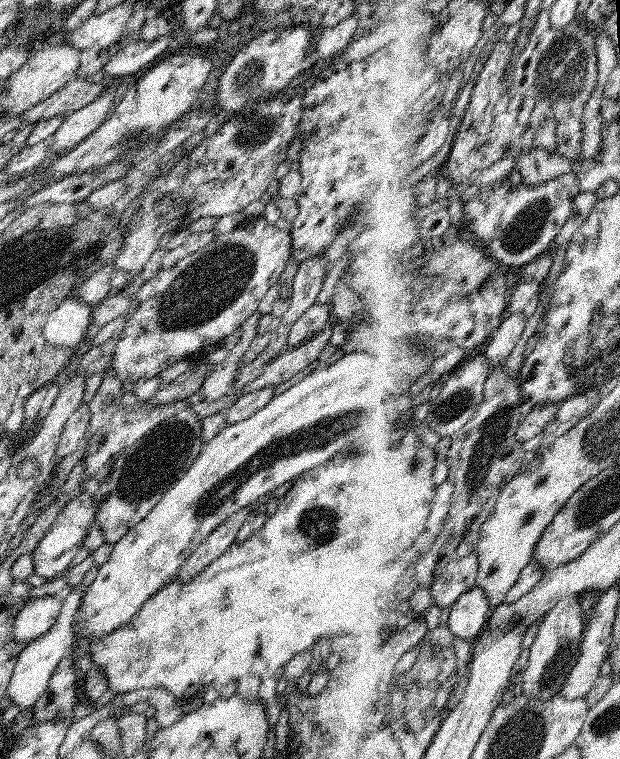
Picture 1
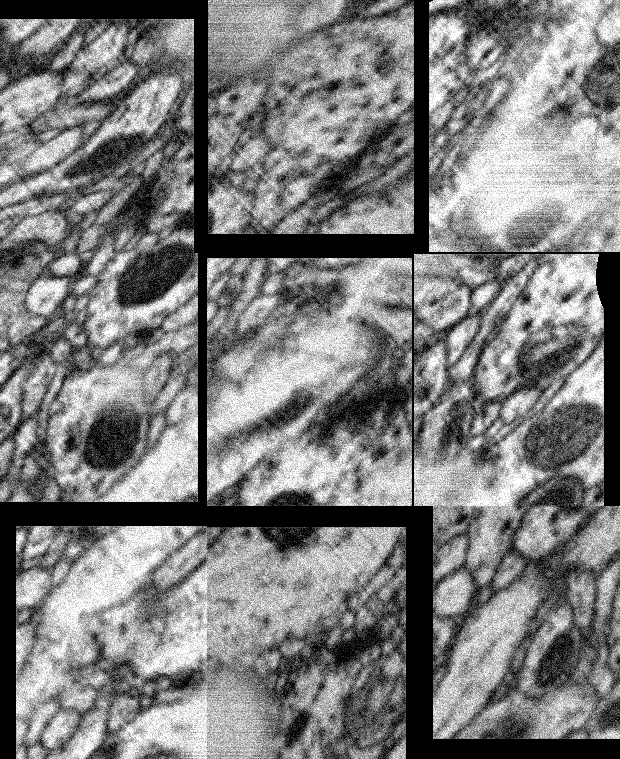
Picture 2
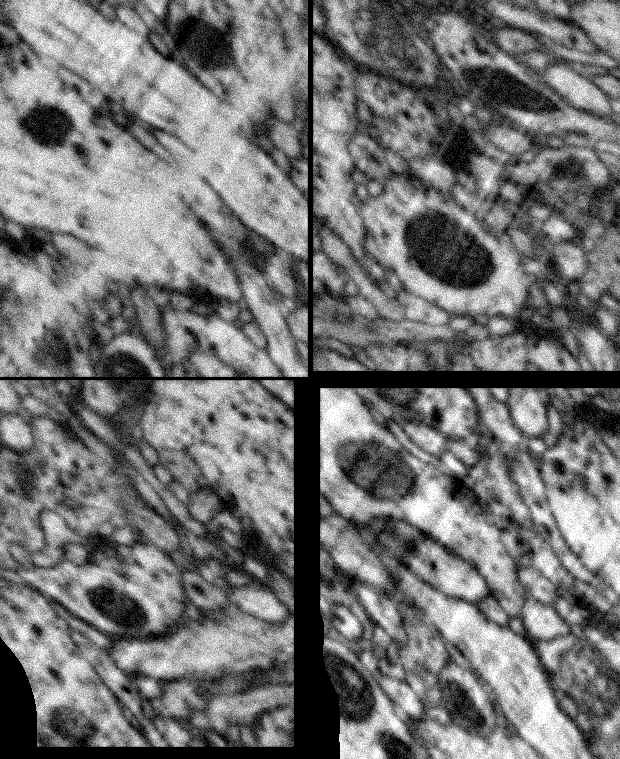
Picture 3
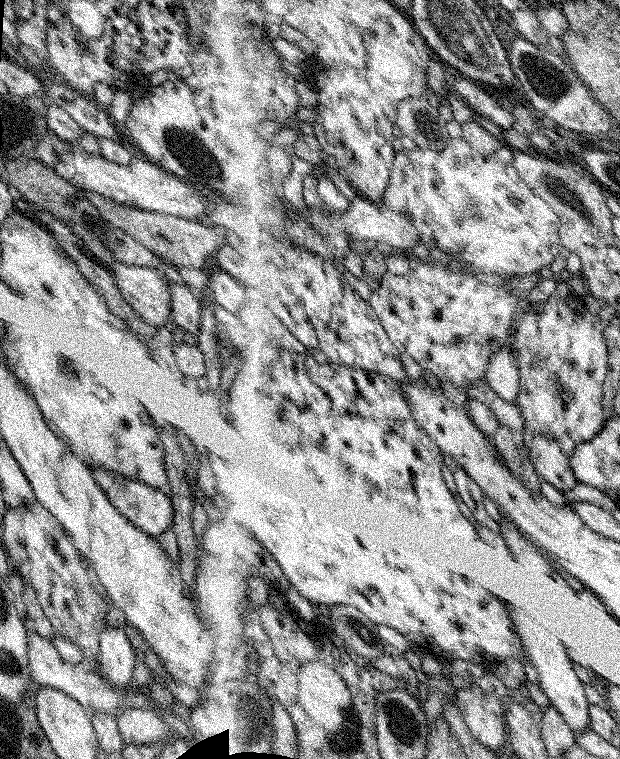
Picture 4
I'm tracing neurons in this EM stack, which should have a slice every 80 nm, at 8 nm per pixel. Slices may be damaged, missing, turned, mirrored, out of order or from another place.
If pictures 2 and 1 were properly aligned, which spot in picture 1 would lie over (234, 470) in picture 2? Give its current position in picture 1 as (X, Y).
(271, 479)

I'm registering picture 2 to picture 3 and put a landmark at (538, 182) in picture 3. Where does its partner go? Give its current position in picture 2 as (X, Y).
(71, 242)

